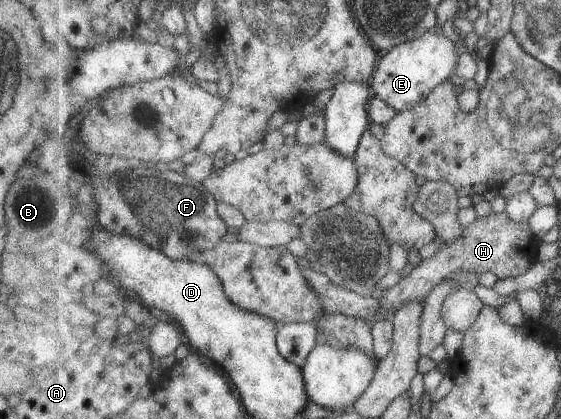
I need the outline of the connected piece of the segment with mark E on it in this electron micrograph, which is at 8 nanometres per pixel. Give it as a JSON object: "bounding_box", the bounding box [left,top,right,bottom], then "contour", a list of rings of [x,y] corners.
{"bounding_box":[369,28,466,112],"contour":[[[445,28],[441,31],[426,31],[425,35],[412,39],[394,47],[390,52],[382,54],[373,78],[369,80],[372,89],[388,105],[398,112],[417,107],[428,95],[433,94],[443,82],[455,75],[458,61],[466,48],[457,47],[464,43]]]}

